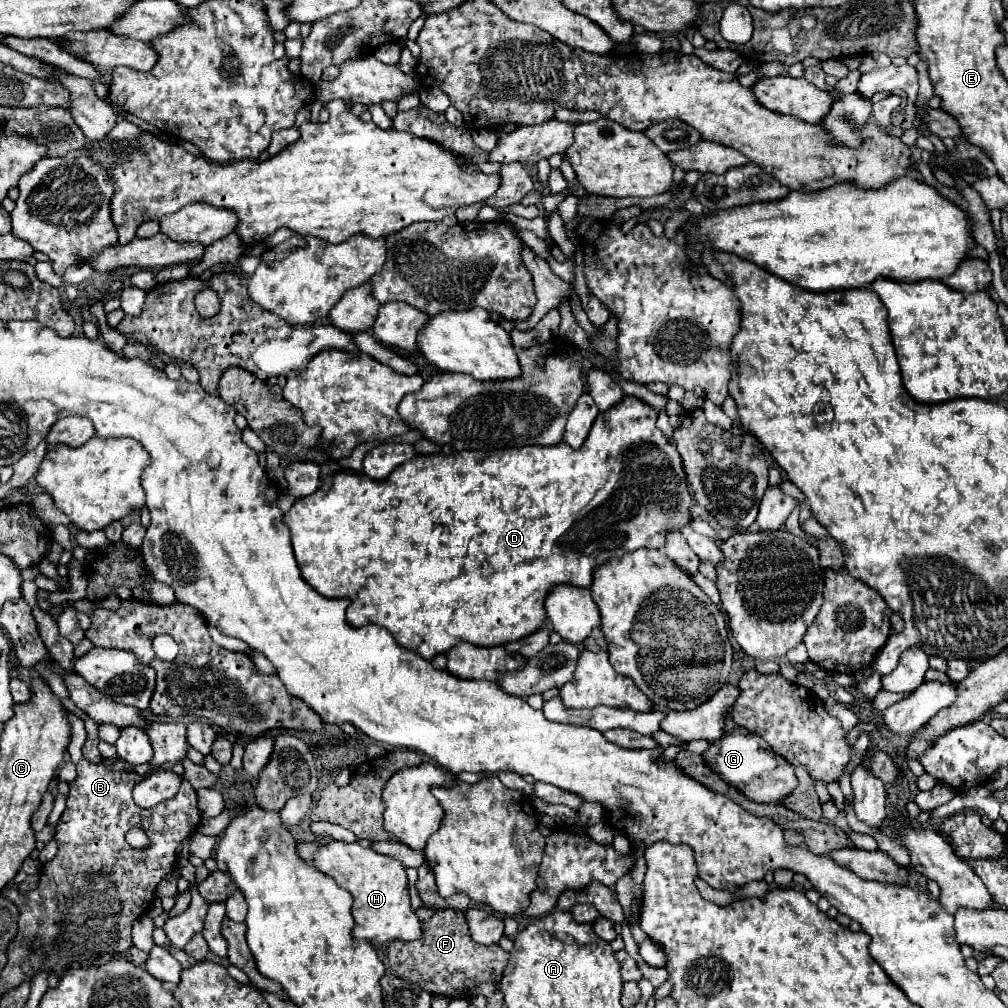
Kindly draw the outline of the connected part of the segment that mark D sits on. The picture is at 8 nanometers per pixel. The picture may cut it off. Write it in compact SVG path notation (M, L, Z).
M624 396L610 410L598 414L580 450L560 442L554 446L524 446L492 452L462 450L450 456L414 456L408 460L408 464L400 464L400 468L396 468L396 472L384 480L372 480L362 472L336 472L334 476L324 478L322 486L312 496L298 498L294 506L284 514L284 524L290 528L292 548L302 578L326 598L348 598L350 606L346 610L346 622L350 622L350 626L384 626L400 642L400 646L416 652L424 660L432 660L436 654L446 654L448 648L460 642L474 646L504 646L508 642L516 642L542 628L546 618L544 600L552 586L572 584L588 588L592 584L592 572L598 564L620 558L638 548L660 548L664 546L668 532L676 532L688 526L688 508L694 504L694 498L688 492L680 454L676 446L656 428L656 418L658 412L652 406L636 396Z

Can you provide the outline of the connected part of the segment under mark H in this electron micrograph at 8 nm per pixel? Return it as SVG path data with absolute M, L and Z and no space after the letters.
M332 840L324 844L316 854L312 866L320 870L322 874L328 874L336 880L336 884L344 890L348 890L354 898L352 904L352 916L354 916L354 938L364 938L368 942L392 942L392 940L404 940L412 942L422 936L420 920L414 914L414 908L410 904L408 896L408 878L404 872L404 866L388 856L382 856L374 852L372 848L364 848L362 844L348 844Z

